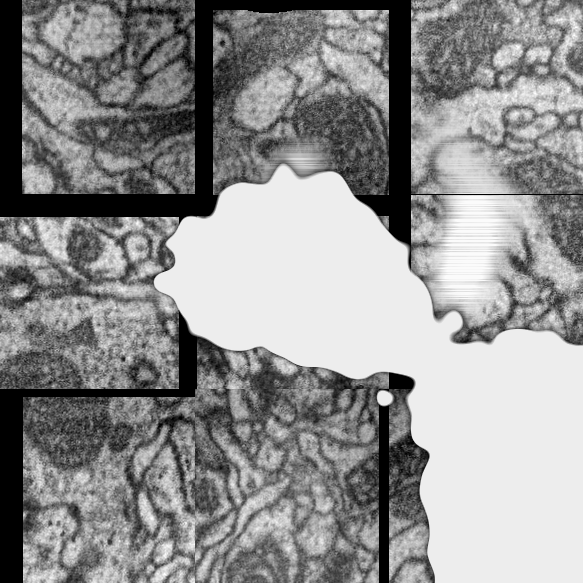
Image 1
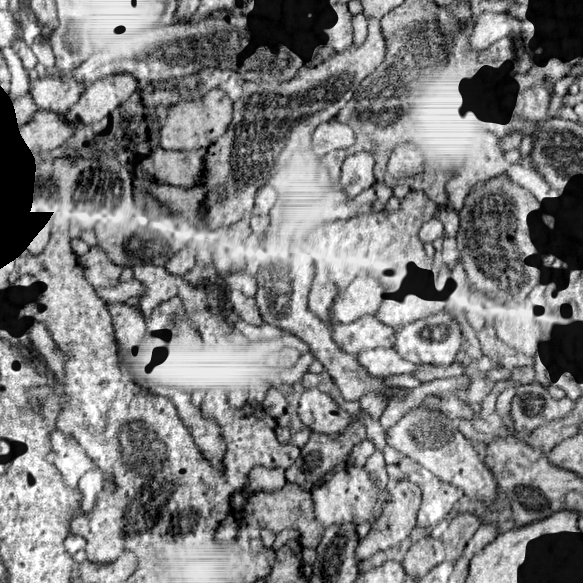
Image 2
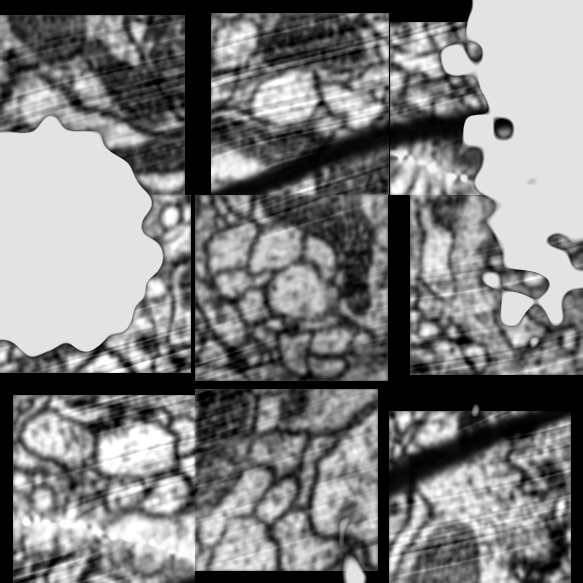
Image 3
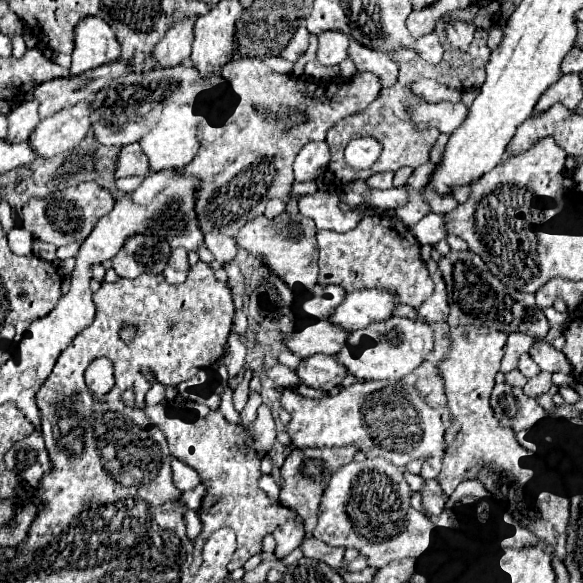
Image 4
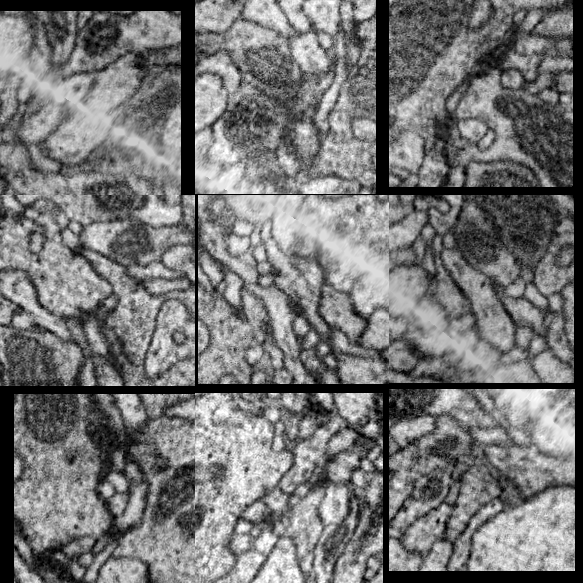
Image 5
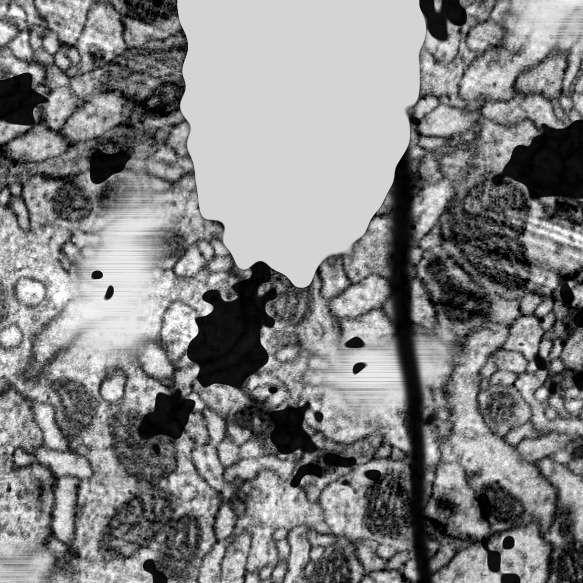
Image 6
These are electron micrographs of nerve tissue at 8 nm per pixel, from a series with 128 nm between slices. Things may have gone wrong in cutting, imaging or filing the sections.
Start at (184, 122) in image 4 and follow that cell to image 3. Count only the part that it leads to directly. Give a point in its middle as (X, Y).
(288, 101)

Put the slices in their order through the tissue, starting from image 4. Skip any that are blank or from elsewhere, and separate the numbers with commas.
4, 6, 2, 5, 1, 3

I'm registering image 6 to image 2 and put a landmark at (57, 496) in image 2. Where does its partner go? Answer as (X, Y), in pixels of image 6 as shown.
(57, 492)

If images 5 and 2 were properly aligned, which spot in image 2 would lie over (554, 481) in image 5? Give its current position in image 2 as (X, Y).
(563, 490)

